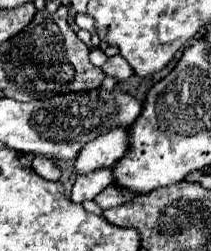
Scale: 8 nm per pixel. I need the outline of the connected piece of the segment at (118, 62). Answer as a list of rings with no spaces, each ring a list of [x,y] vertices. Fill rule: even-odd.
[[[114,55],[114,57],[110,57],[110,59],[104,63],[102,69],[104,69],[108,75],[116,77],[118,81],[124,81],[124,79],[128,79],[128,77],[134,73],[134,69],[130,67],[130,63],[128,63],[122,55]]]

